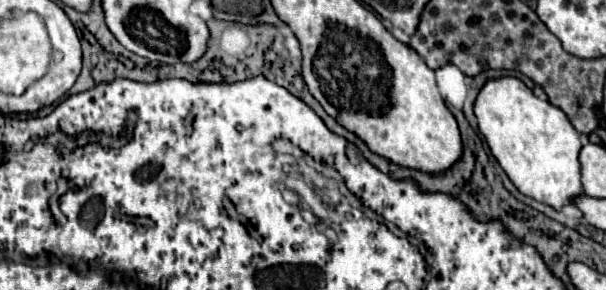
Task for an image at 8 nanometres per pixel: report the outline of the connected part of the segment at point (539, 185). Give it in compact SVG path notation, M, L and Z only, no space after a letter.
M516 76L486 80L476 96L474 114L492 156L522 194L558 210L582 192L578 164L580 134L560 108L536 98L522 80Z

